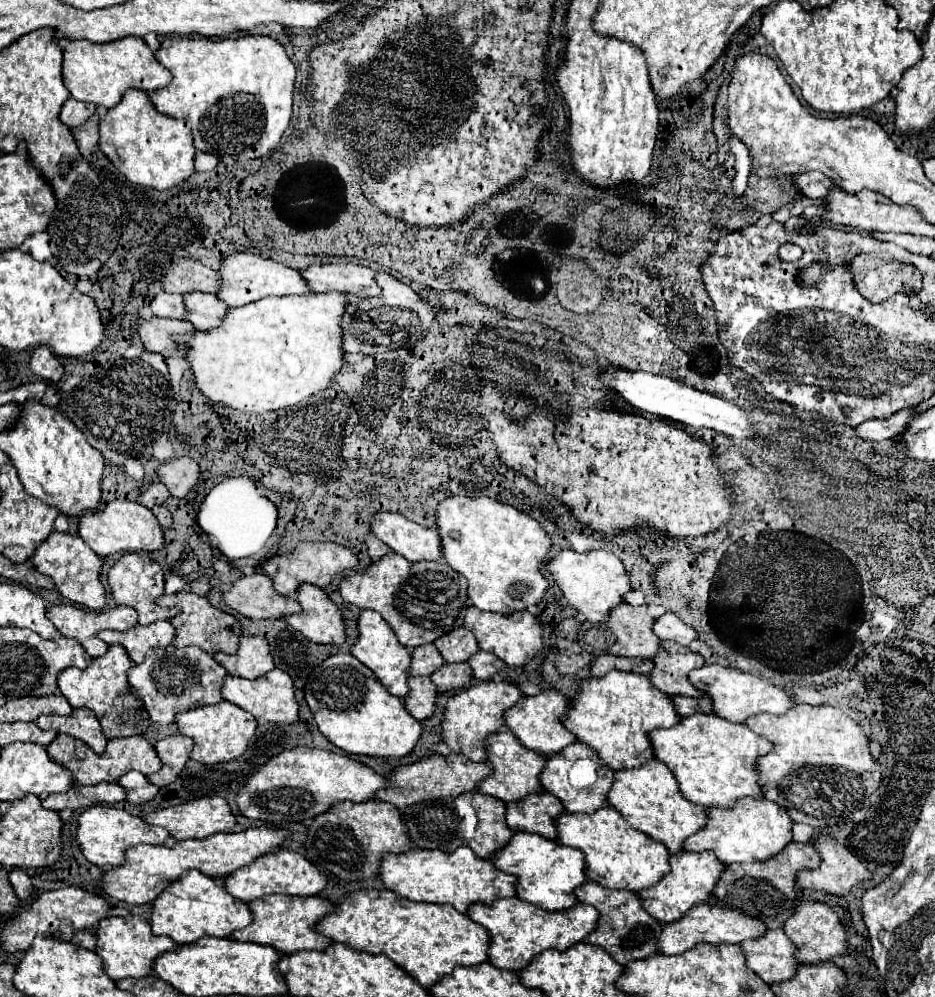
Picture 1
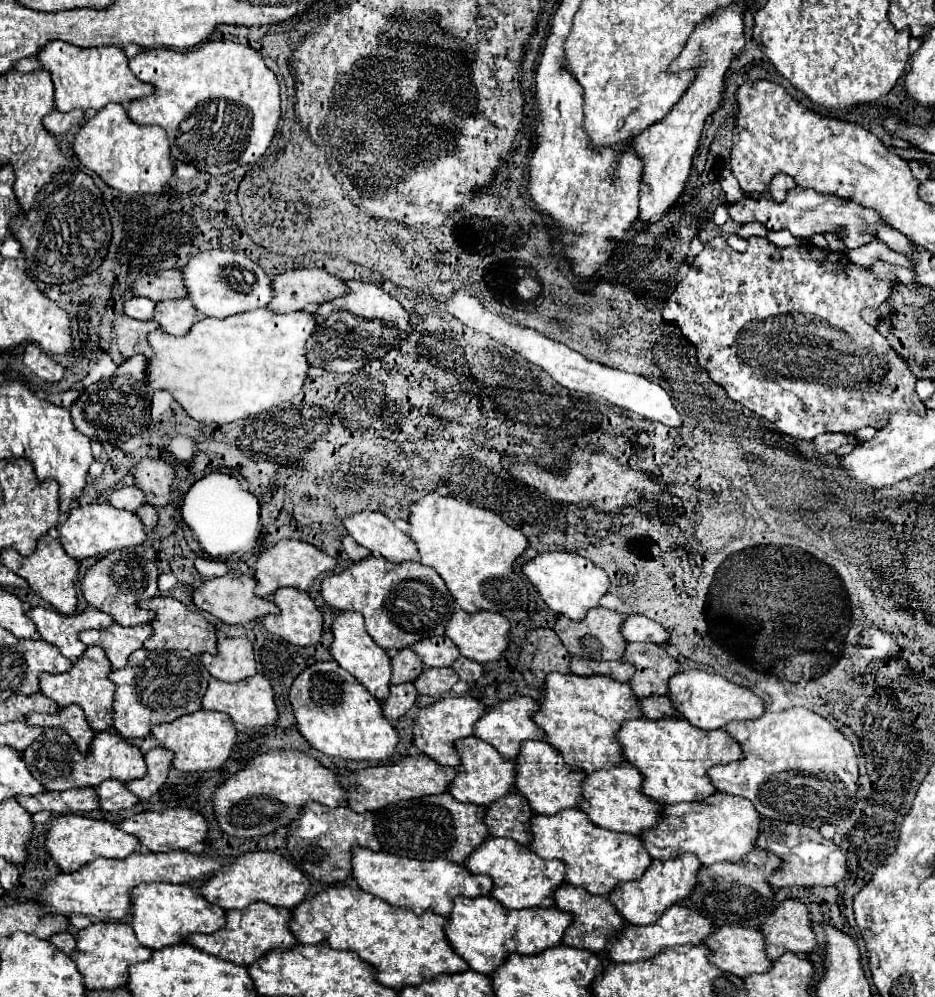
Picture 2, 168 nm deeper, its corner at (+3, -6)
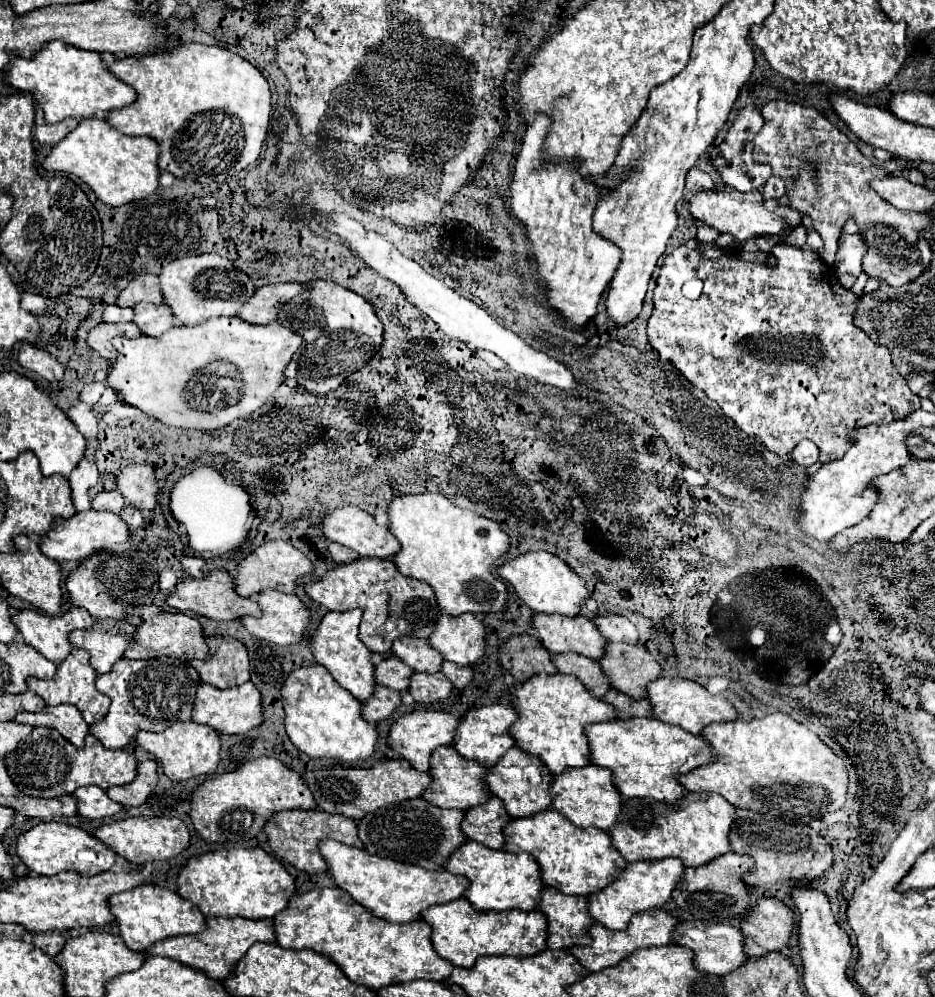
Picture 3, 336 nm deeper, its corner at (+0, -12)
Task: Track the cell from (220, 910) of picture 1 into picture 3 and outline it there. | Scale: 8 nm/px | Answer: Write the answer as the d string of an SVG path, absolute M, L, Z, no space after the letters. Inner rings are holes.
M144 883L130 891L124 891L120 895L112 895L108 899L110 911L120 927L120 937L124 939L124 945L132 951L144 951L144 947L150 947L156 941L162 941L166 937L174 935L186 935L186 933L198 933L204 931L204 915L198 911L198 907L186 899L182 899L176 891Z

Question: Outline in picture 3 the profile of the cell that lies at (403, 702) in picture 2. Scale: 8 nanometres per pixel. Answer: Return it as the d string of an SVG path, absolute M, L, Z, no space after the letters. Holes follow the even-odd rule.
M376 685L372 697L368 697L366 701L362 701L362 717L370 723L382 721L388 715L392 715L392 711L400 705L400 693L398 691L390 691L388 687Z

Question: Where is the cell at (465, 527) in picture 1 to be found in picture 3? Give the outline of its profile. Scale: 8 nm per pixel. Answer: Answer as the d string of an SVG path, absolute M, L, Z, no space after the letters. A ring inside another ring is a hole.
M438 493L392 497L388 505L388 517L390 517L390 533L400 541L400 551L392 559L396 569L404 577L428 583L436 595L442 613L448 615L490 613L490 611L502 611L508 605L508 589L502 583L502 579L498 579L496 563L506 555L510 539L506 533L500 531L498 523L482 515L476 515L468 509L454 507L446 497Z

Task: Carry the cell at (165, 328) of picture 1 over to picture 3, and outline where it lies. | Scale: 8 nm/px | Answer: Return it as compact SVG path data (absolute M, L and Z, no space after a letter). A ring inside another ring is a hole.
M98 323L94 329L88 331L86 343L92 351L96 351L104 359L114 359L112 337L138 337L140 331L134 323Z

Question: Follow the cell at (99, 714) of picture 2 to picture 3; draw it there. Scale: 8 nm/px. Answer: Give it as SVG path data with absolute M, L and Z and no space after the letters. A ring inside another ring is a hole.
M74 647L70 651L70 655L56 667L56 675L50 681L28 677L26 683L28 683L28 689L32 689L36 695L40 695L46 701L46 705L62 705L62 703L76 705L80 709L84 721L88 725L92 725L92 723L100 721L106 715L108 707L110 707L110 699L106 695L98 693L96 687L94 687L94 679L96 677L98 677L98 673L90 667L90 659L88 659L86 651Z

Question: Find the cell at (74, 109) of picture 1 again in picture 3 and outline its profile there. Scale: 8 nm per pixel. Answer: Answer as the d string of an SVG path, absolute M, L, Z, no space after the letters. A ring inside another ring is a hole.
M68 117L60 123L54 123L54 125L40 125L34 129L34 137L40 141L40 143L48 143L48 145L56 145L58 141L62 141L74 127L78 125L78 121L74 117Z

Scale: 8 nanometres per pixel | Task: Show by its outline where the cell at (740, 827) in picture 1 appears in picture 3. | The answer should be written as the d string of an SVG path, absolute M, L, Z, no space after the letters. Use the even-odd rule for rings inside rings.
M690 793L684 795L682 799L678 799L676 803L660 803L654 799L624 799L622 801L622 811L618 815L618 821L612 829L608 829L606 833L610 835L614 849L620 851L620 855L626 861L648 861L648 859L662 859L662 857L676 857L684 863L684 867L698 867L702 863L708 863L710 859L728 853L728 831L732 827L734 821L734 807L722 799L720 795L714 793Z

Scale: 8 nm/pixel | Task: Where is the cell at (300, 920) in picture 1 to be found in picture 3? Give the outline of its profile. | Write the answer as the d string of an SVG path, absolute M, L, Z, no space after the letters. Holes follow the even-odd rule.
M206 917L206 931L202 933L194 933L194 935L176 935L176 937L168 937L164 941L158 941L154 945L150 945L144 955L146 957L170 957L174 961L180 961L186 967L192 967L196 971L202 971L206 975L210 975L210 979L218 979L222 981L230 969L238 963L240 957L244 957L244 953L248 951L250 945L254 945L256 941L274 941L274 929L272 929L272 919L260 919L260 921L252 921L252 919L242 919L242 917L234 917L234 919L222 919L222 917Z

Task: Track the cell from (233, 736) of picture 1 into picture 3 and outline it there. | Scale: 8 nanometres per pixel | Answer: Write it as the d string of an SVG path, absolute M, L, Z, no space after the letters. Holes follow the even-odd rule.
M194 721L174 723L162 733L150 733L150 731L138 731L134 741L144 747L150 755L156 757L156 761L162 765L162 771L172 781L186 781L190 777L198 775L210 775L216 771L220 761L220 737L212 727L202 727Z

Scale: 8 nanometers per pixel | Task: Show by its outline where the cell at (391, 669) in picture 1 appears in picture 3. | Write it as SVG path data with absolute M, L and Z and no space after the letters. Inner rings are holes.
M330 611L322 617L320 625L316 627L314 635L310 637L310 649L314 653L314 659L318 665L326 667L330 675L336 679L336 683L350 691L358 701L366 701L366 697L372 695L376 681L374 681L374 665L370 663L370 651L366 651L366 645L358 639L358 623L360 623L362 611Z

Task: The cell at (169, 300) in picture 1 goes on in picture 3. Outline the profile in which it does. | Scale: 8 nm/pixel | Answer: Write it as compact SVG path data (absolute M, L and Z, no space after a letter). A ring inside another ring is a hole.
M108 305L108 307L104 307L104 311L102 311L102 321L106 321L106 323L132 321L132 311L130 311L130 307L122 309L122 307L116 307L116 305Z

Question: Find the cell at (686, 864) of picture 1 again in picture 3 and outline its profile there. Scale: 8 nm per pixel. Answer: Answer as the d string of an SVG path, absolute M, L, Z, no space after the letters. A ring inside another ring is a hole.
M666 857L666 859L654 859L654 861L636 861L636 863L628 863L624 867L626 871L622 871L618 875L618 879L614 879L608 887L596 891L594 895L588 895L588 913L590 917L604 925L606 929L622 929L626 927L626 923L630 921L630 915L638 913L638 911L648 911L654 907L664 905L674 887L678 885L678 879L682 877L682 863L678 863L678 859L674 857Z

